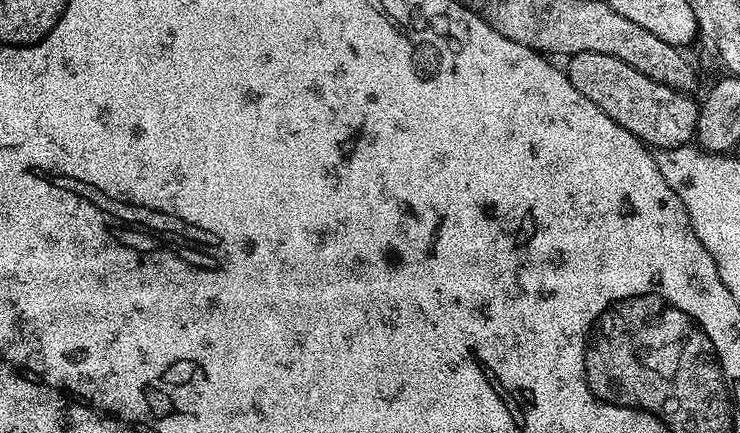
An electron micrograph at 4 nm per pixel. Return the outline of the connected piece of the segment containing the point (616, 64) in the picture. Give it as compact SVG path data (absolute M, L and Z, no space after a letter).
M574 54L567 57L566 71L574 90L578 90L582 98L590 98L602 114L614 118L618 126L630 130L630 134L647 144L649 149L677 148L693 143L700 109L691 95L654 82L654 78L646 78L646 74L622 62L622 58L610 54Z

